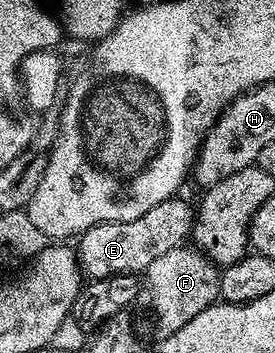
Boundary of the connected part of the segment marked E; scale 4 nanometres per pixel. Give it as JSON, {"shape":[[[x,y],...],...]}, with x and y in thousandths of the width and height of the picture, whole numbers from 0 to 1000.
{"shape":[[[651,561],[585,569],[585,581],[556,581],[542,603],[513,603],[513,615],[484,626],[371,632],[305,654],[280,677],[280,731],[305,782],[356,796],[404,790],[418,779],[476,779],[487,768],[520,773],[571,728],[585,728],[585,717],[615,717],[615,705],[655,697],[691,669],[702,586]]]}

